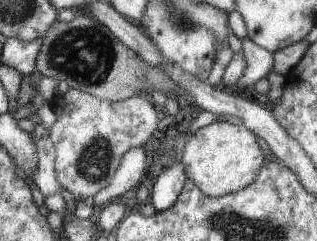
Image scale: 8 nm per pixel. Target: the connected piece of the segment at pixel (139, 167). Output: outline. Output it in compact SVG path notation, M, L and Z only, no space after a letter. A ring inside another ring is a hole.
M137 146L123 154L123 160L117 168L111 182L95 194L96 204L101 206L107 202L122 199L122 196L136 184L141 184L141 178L149 165L147 147Z

